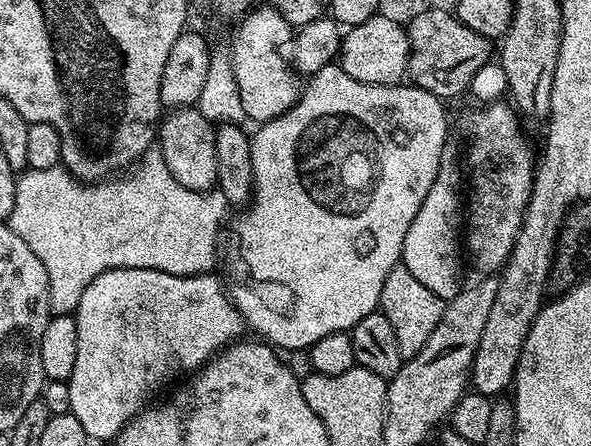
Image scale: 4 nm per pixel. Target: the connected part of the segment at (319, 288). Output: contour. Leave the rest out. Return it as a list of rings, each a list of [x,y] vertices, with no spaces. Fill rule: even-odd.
[[[339,63],[322,67],[322,71],[311,74],[303,86],[300,98],[285,111],[281,117],[273,121],[265,121],[255,134],[251,134],[252,162],[254,163],[254,200],[243,210],[244,213],[236,221],[236,237],[240,240],[240,257],[248,266],[244,270],[236,269],[230,281],[230,296],[245,326],[253,329],[267,344],[277,350],[307,350],[318,339],[331,333],[351,331],[366,315],[377,312],[382,295],[382,283],[386,283],[386,275],[395,265],[401,264],[402,243],[406,239],[406,231],[410,231],[410,223],[414,223],[414,215],[418,215],[418,207],[422,207],[422,199],[426,199],[426,191],[434,184],[434,175],[438,175],[440,156],[443,155],[448,137],[448,117],[444,114],[445,102],[430,91],[419,89],[411,83],[398,85],[367,85],[358,83],[358,79],[350,79],[346,71],[342,71]]]

